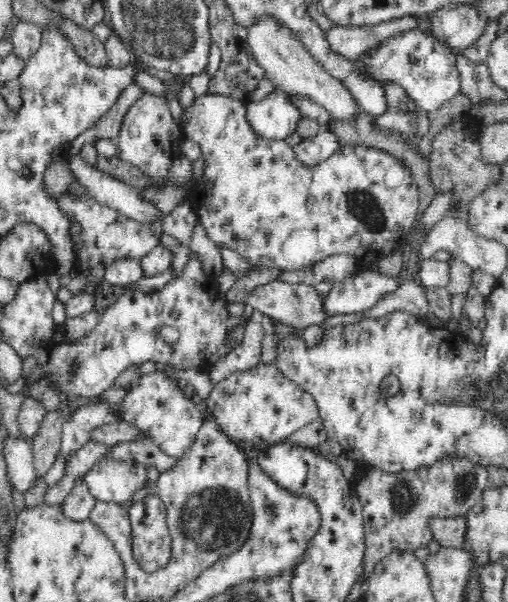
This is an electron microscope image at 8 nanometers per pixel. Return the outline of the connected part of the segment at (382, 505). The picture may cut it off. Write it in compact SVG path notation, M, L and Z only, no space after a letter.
M450 457L426 470L387 473L367 468L364 480L355 482L365 531L364 567L367 575L386 554L395 549L415 552L429 547L433 536L432 521L467 516L481 505L489 487L489 474L483 467L474 467L469 460Z

